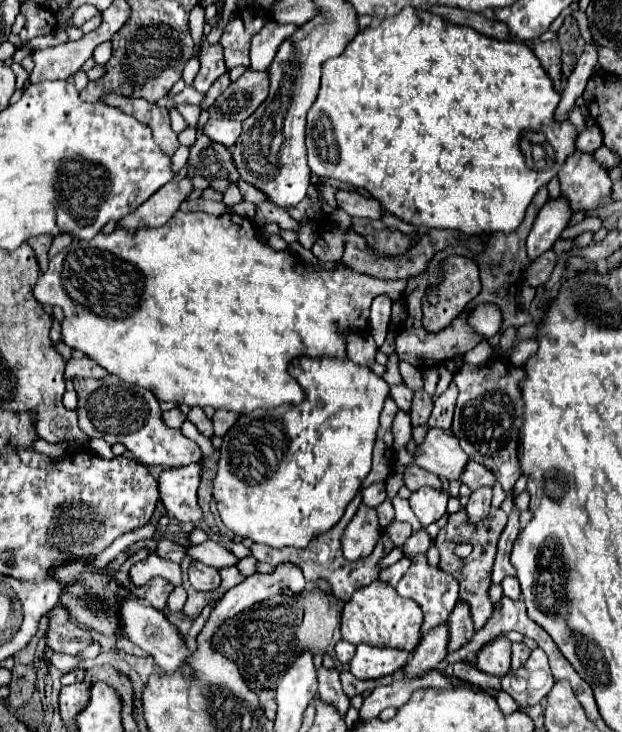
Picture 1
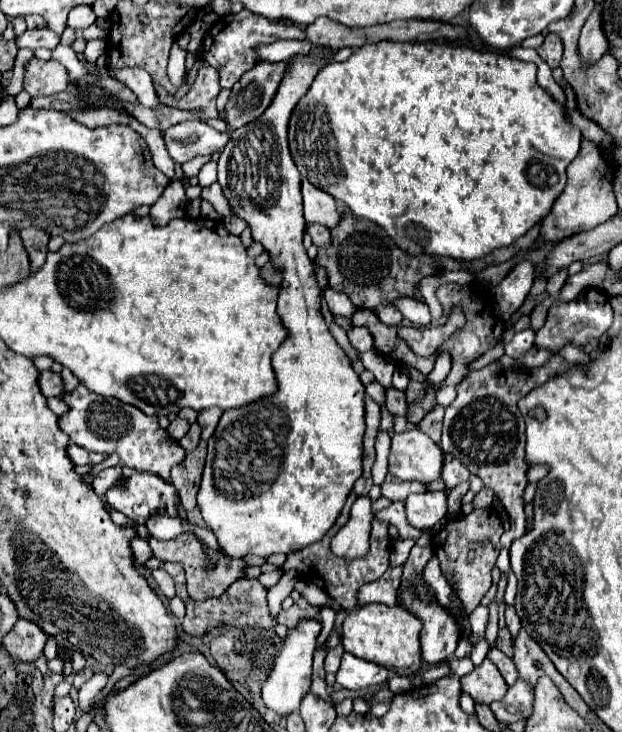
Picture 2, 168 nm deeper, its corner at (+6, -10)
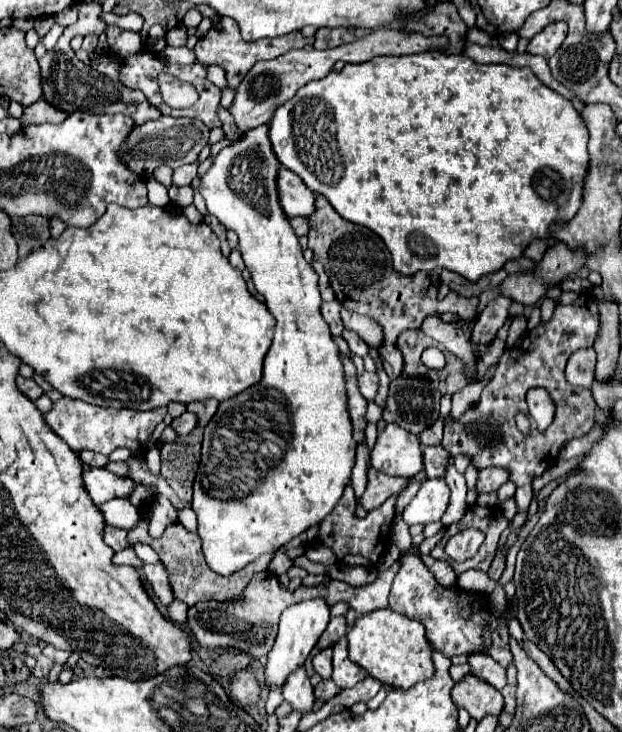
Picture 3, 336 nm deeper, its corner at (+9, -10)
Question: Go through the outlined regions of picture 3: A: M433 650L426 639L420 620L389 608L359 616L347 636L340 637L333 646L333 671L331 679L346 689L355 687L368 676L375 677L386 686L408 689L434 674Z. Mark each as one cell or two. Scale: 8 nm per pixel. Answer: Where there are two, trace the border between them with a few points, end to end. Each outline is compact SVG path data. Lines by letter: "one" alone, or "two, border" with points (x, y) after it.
A: two, border (346, 636), (346, 649), (349, 658), (369, 675)

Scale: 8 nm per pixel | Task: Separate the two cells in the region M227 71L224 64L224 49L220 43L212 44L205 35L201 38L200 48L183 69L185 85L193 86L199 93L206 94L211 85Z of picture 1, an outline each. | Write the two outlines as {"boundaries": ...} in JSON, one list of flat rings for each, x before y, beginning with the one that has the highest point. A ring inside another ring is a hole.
{"boundaries":[[[203,35,197,54,200,61,200,69,192,86,199,93,206,94,215,80,218,80,227,71,227,66,224,64,224,49,220,43,211,45,207,41,207,37]],[[198,54,194,55,194,57,191,57,191,60,188,61,187,65,185,65,183,69,182,78,183,81,185,81,185,85,192,86,195,76,197,76,197,72,199,72,200,69,200,61,198,58]]]}

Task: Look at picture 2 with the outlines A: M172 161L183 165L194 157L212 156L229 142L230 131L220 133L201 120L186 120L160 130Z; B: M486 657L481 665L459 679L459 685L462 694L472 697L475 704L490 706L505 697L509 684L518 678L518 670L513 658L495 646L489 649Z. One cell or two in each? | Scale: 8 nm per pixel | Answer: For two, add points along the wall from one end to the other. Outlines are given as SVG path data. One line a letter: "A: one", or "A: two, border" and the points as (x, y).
A: one
B: two, border (486, 659), (488, 658), (502, 678), (510, 683)

